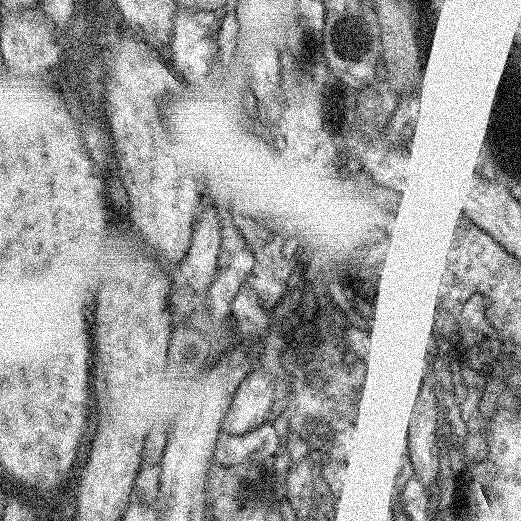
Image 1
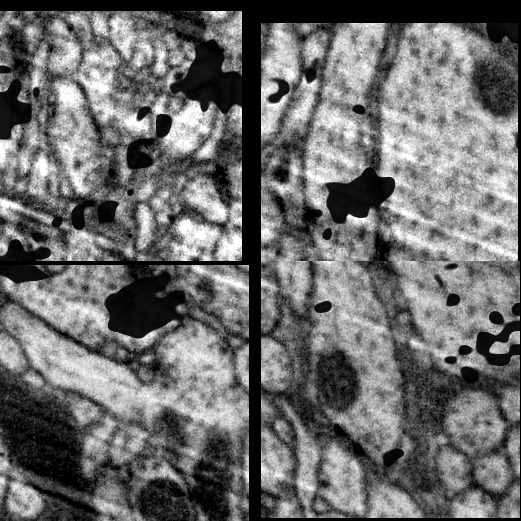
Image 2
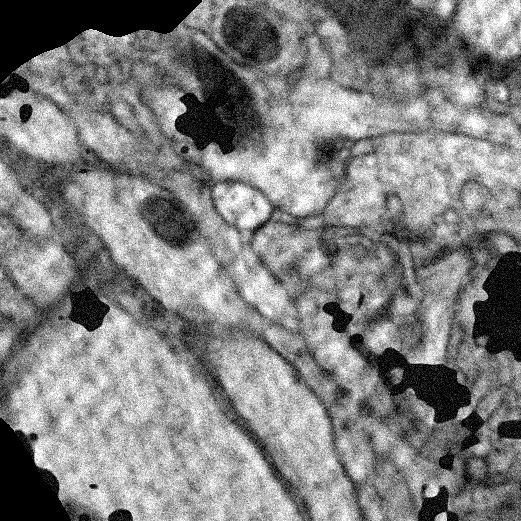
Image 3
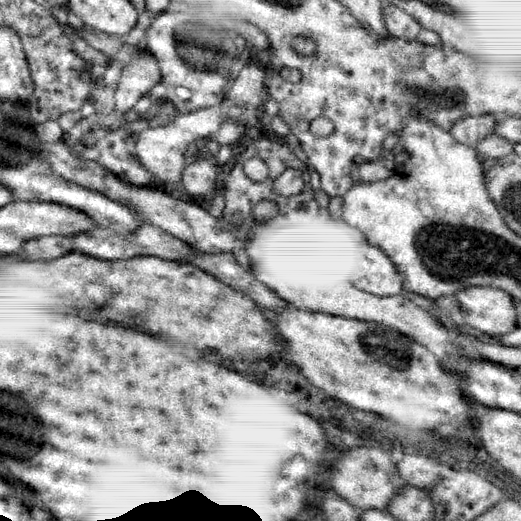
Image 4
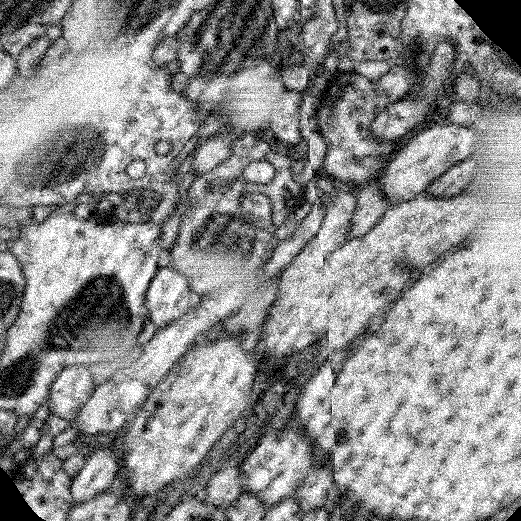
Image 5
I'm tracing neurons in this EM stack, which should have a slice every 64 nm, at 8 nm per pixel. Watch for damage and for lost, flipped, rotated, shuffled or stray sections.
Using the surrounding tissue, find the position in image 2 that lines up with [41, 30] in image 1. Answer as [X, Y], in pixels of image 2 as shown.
[466, 448]

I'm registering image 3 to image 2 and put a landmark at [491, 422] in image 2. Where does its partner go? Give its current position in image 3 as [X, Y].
[20, 271]

